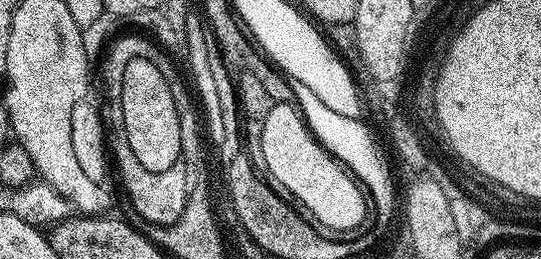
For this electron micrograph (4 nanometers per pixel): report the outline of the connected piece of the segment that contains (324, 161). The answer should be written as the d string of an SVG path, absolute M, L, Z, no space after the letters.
M295 102L275 105L267 114L262 129L262 150L269 165L268 175L277 184L286 185L293 197L314 213L325 225L350 227L360 224L362 204L354 197L352 183L347 183L347 170L334 161L330 152L312 135L307 121Z

